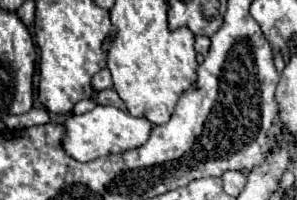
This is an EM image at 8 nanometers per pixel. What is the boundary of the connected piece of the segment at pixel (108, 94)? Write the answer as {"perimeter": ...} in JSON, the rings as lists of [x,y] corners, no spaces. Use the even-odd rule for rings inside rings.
{"perimeter":[[[112,88],[96,92],[96,96],[94,96],[92,100],[94,100],[96,104],[110,104],[110,106],[116,106],[116,108],[120,108],[120,110],[126,112],[126,104],[120,100],[120,96],[118,96]]]}

